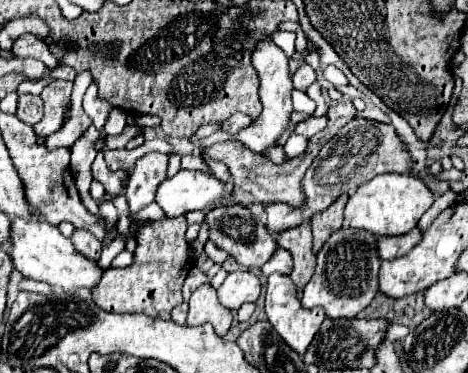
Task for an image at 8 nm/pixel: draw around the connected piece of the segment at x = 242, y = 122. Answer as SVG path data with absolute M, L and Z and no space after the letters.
M234 113L230 119L226 119L226 121L222 123L220 131L230 133L230 135L236 135L236 133L240 133L242 129L246 129L250 123L252 123L252 119L250 119L248 115L244 115L244 113Z

